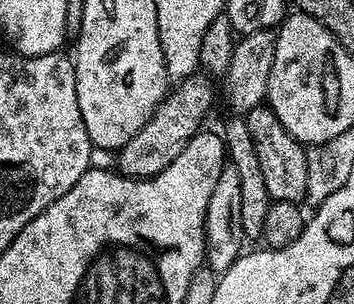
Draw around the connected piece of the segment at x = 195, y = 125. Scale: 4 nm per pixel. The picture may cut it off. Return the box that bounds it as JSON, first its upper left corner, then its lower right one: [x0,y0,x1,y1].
[116,73,214,179]

